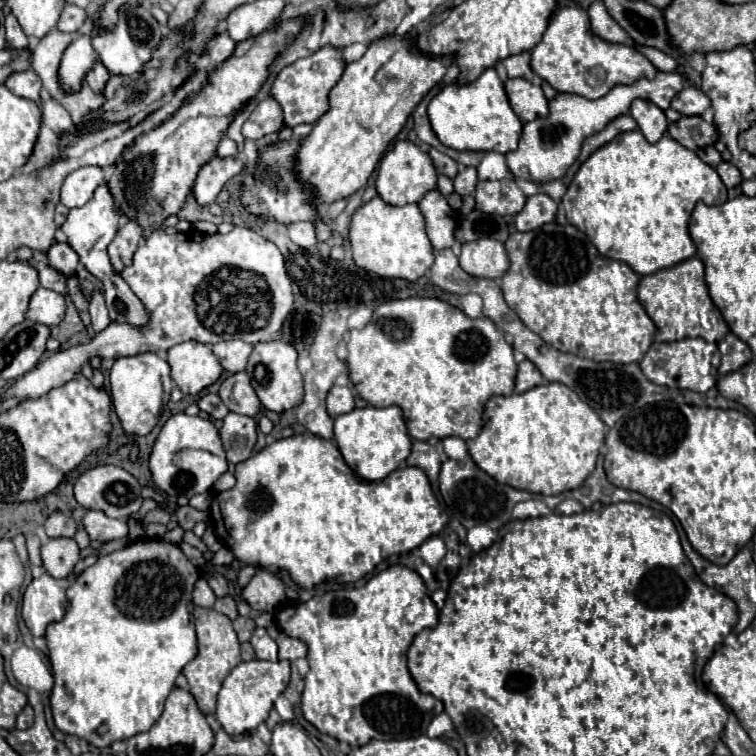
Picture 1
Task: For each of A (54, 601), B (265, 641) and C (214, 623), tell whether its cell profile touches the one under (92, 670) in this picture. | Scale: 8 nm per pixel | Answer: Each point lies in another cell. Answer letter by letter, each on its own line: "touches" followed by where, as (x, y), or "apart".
A: touches (64, 612)
B: apart
C: touches (196, 639)

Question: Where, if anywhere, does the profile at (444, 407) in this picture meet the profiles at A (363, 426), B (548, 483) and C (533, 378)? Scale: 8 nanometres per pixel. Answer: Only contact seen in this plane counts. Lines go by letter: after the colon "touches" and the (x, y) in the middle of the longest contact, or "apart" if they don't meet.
A: touches (402, 415)
B: touches (482, 412)
C: touches (515, 378)

